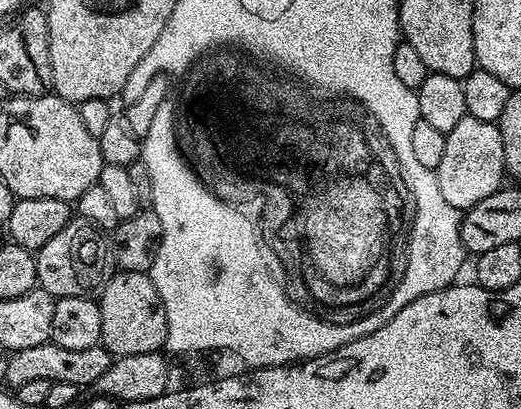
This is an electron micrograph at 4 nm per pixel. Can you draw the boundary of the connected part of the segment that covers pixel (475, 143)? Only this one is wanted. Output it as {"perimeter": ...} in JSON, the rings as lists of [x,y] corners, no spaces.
{"perimeter":[[[468,116],[446,136],[445,153],[439,169],[435,171],[437,184],[441,184],[441,196],[445,196],[453,208],[465,212],[473,208],[473,204],[481,204],[485,196],[493,196],[493,192],[504,185],[505,152],[501,144],[501,132],[496,123]]]}

